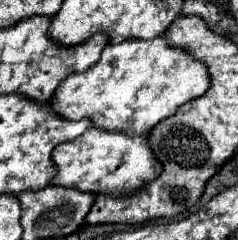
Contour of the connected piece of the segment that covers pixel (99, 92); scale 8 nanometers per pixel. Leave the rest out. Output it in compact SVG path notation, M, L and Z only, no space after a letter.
M158 35L154 39L126 39L122 43L108 43L98 63L94 63L94 67L86 69L84 73L68 75L52 97L52 109L58 111L58 115L72 121L90 117L96 127L140 135L148 133L162 119L174 115L174 111L186 101L200 97L208 87L210 75L206 65L194 59L190 51L186 51L184 47L170 47L164 35Z

